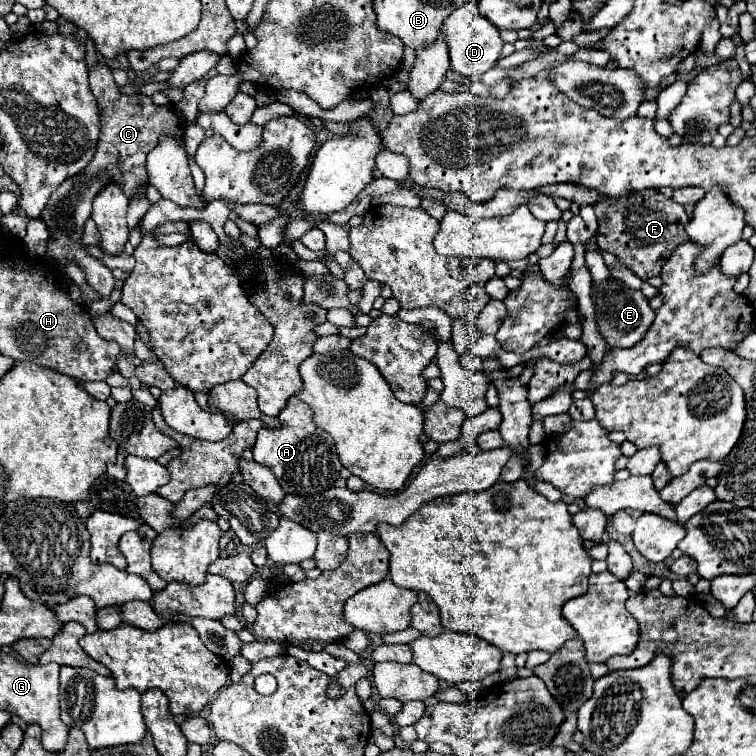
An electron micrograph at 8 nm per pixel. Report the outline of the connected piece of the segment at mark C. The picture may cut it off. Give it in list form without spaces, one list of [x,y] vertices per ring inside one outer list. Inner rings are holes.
[[[97,61],[89,69],[89,85],[101,111],[101,135],[97,143],[97,153],[83,173],[63,181],[59,189],[55,189],[55,193],[51,195],[51,199],[47,201],[41,213],[41,219],[53,231],[53,237],[47,241],[49,243],[47,257],[61,263],[75,259],[83,267],[87,275],[87,283],[99,293],[101,299],[107,299],[117,285],[111,275],[111,269],[107,269],[101,261],[89,257],[81,245],[81,231],[85,221],[91,215],[91,201],[109,181],[119,181],[123,189],[127,191],[127,197],[131,197],[133,189],[139,183],[147,181],[145,159],[147,159],[147,153],[157,145],[159,135],[161,133],[183,135],[183,123],[179,123],[173,107],[157,107],[147,95],[127,97],[119,93],[119,87],[113,81],[111,67],[105,61]]]

